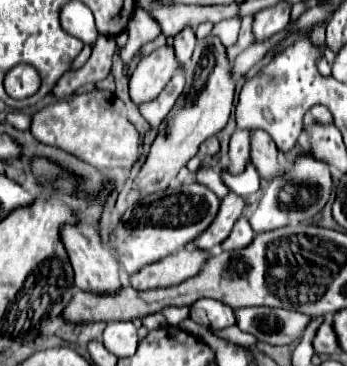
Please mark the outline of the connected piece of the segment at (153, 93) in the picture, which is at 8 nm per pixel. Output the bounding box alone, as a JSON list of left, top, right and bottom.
[129,46,179,106]

